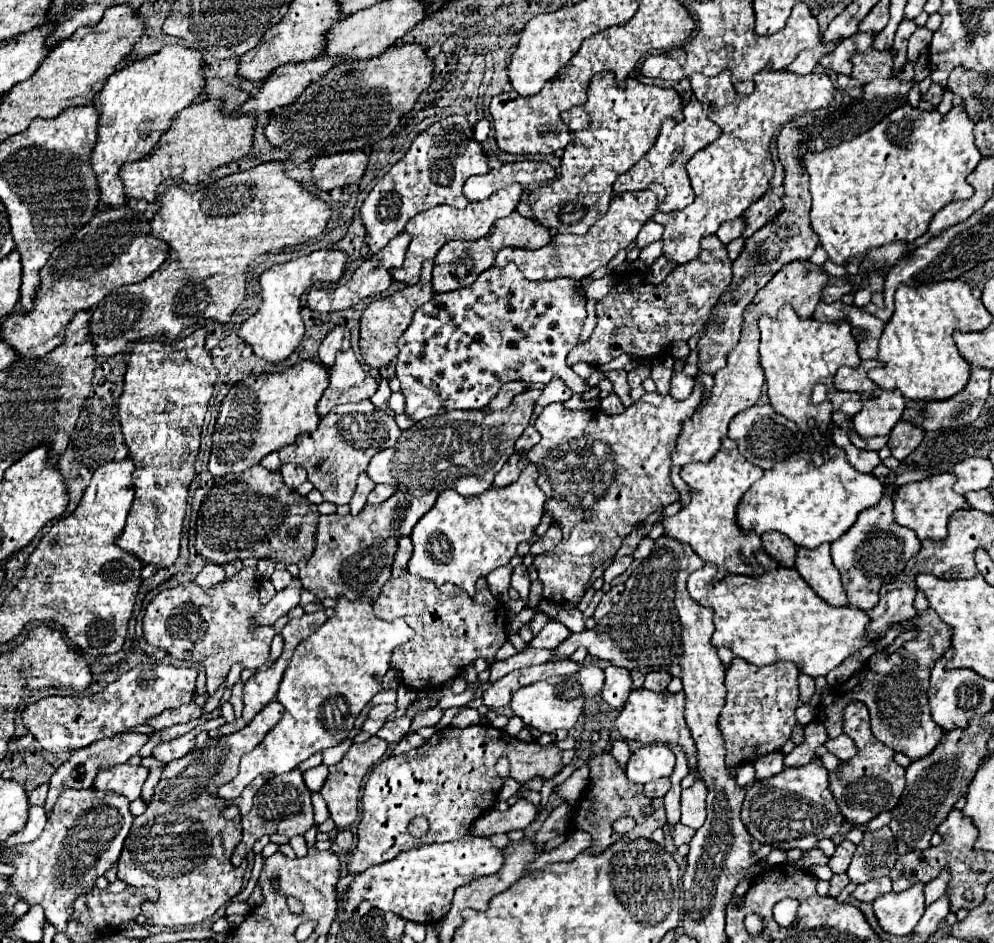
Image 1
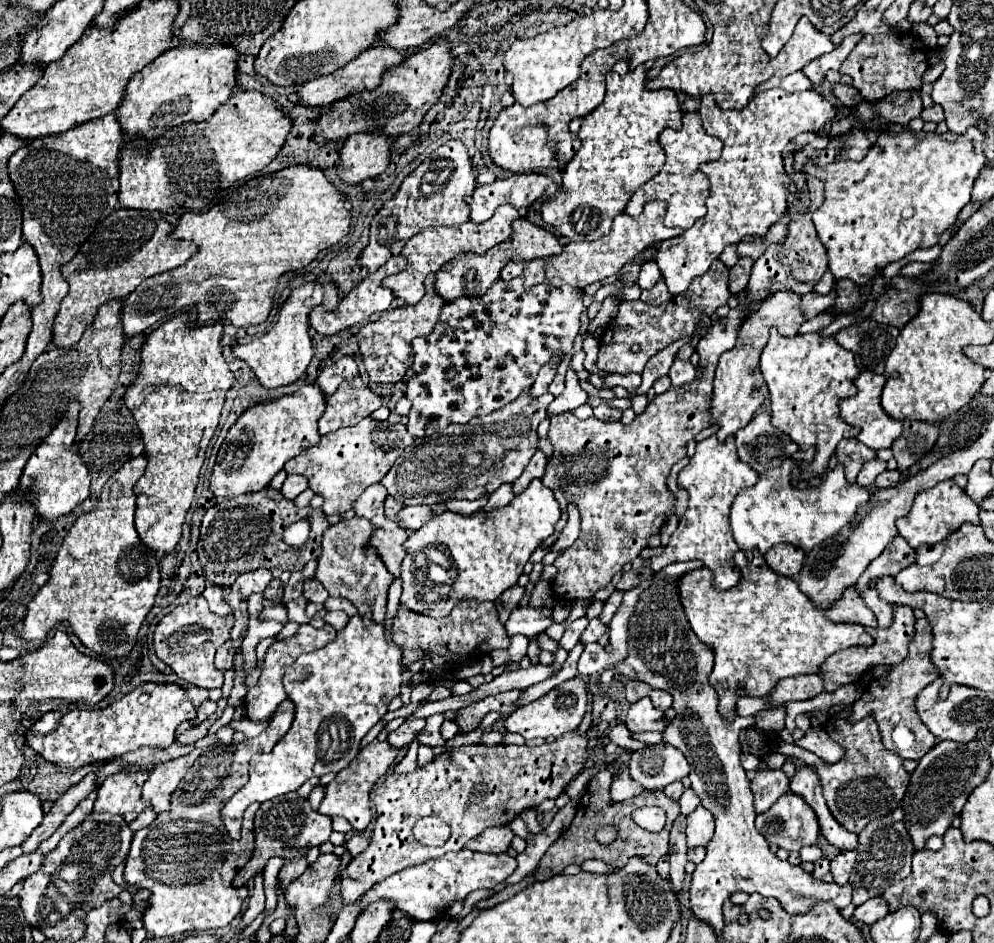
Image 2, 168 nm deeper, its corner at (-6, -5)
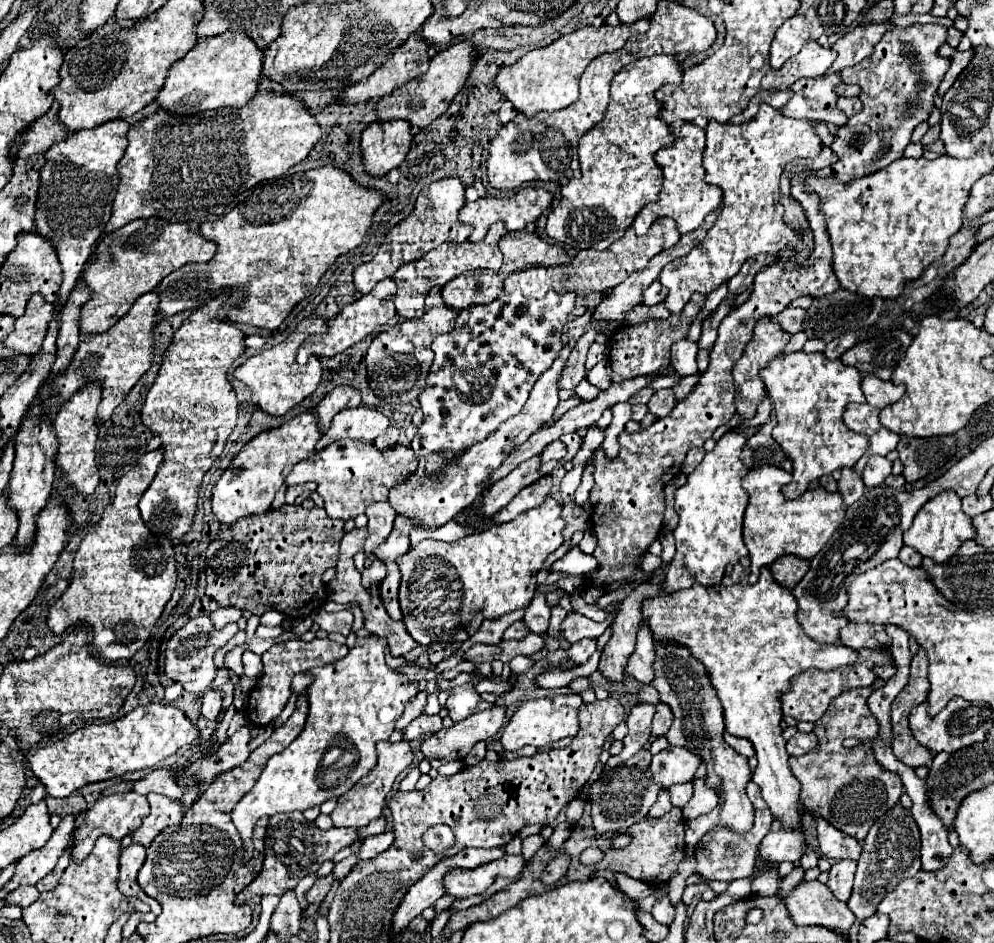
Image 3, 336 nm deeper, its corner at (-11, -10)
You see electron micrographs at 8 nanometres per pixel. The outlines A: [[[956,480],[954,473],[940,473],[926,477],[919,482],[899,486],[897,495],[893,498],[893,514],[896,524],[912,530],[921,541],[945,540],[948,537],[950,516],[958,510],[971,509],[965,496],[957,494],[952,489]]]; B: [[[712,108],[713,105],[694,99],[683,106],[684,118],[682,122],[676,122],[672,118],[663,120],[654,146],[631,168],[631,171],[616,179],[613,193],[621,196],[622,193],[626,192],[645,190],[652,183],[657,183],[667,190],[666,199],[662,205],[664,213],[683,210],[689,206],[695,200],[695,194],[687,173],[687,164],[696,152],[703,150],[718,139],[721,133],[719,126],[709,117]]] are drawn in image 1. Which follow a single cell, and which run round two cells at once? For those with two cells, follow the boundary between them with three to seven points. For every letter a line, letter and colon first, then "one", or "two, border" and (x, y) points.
A: one
B: one

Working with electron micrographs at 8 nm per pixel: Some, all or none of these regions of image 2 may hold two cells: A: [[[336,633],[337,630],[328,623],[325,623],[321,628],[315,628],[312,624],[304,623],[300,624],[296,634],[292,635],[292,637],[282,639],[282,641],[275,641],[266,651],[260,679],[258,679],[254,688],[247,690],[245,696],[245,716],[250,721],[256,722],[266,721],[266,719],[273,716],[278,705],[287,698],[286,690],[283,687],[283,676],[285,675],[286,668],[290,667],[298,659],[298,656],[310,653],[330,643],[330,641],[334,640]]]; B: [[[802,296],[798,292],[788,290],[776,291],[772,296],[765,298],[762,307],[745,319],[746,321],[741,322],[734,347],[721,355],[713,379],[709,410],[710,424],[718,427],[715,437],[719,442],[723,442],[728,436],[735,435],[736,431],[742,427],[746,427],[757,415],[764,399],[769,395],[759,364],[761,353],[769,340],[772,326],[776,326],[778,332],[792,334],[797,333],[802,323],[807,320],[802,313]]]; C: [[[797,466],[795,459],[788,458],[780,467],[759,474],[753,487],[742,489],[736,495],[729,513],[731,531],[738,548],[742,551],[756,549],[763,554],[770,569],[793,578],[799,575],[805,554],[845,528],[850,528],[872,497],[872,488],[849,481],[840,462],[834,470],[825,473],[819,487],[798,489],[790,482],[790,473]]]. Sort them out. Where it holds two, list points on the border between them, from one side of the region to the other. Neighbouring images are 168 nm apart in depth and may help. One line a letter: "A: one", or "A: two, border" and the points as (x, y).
A: one
B: one
C: two, border (805, 553), (798, 546), (786, 542), (771, 546), (763, 554)

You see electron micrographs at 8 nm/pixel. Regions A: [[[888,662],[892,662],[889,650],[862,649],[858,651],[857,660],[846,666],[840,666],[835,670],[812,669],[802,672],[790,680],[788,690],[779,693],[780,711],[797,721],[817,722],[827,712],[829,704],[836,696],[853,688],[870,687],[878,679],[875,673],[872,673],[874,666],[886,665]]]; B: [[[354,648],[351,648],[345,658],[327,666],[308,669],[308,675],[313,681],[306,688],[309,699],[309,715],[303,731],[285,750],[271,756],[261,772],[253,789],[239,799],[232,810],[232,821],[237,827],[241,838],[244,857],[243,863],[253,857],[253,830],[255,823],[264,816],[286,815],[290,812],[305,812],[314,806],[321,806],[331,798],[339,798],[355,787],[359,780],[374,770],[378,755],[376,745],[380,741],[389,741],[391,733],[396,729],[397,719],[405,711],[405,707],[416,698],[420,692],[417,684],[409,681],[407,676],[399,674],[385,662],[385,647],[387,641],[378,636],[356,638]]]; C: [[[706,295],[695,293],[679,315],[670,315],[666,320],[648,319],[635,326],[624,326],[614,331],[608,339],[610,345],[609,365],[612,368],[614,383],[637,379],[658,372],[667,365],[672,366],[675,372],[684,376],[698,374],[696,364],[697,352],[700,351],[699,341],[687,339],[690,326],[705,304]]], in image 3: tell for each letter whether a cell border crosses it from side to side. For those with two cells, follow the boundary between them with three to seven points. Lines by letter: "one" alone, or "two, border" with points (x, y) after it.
A: one
B: one
C: two, border (686, 339), (678, 339), (670, 347), (670, 364)

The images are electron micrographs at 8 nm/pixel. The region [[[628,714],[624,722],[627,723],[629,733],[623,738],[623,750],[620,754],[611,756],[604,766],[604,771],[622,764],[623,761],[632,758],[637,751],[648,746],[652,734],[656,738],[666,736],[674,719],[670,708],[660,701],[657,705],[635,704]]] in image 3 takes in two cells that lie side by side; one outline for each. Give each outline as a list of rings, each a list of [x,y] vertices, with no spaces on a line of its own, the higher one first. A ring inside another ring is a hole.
[[[659,701],[656,705],[656,712],[652,721],[652,734],[656,738],[659,736],[666,736],[671,723],[673,723],[673,713],[671,713],[670,708]]]
[[[638,703],[631,708],[629,715],[624,719],[629,733],[623,738],[623,750],[620,754],[611,756],[604,766],[604,771],[622,764],[623,761],[632,758],[637,751],[648,746],[655,712],[656,705],[650,703]]]

